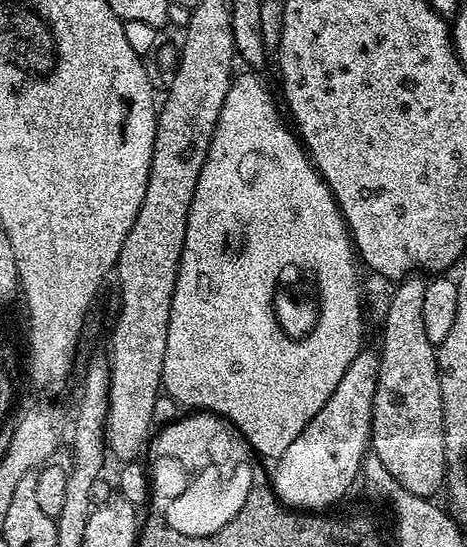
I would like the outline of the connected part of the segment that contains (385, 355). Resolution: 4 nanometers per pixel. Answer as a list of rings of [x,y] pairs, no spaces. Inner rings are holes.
[[[419,275],[404,277],[394,286],[395,294],[387,301],[387,314],[383,317],[383,349],[379,359],[379,373],[375,377],[375,394],[371,412],[373,451],[385,463],[389,475],[415,497],[434,498],[447,480],[447,436],[443,426],[443,404],[439,382],[437,347],[425,335],[421,315],[421,295],[425,295],[427,281]]]

